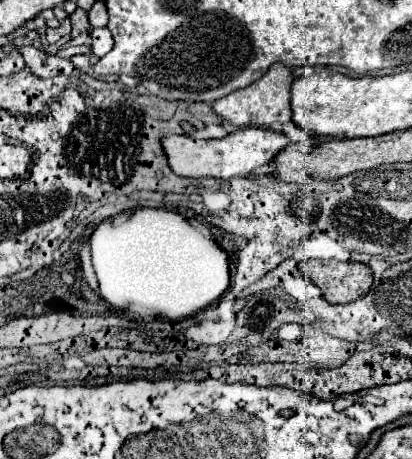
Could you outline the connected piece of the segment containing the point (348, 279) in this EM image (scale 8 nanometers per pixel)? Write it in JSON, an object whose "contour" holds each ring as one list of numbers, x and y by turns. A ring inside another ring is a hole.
{"contour":[[306,260,298,264,300,272,322,290,322,296,330,304,348,304,364,296,372,286,372,270,360,262,338,262,338,260]]}

